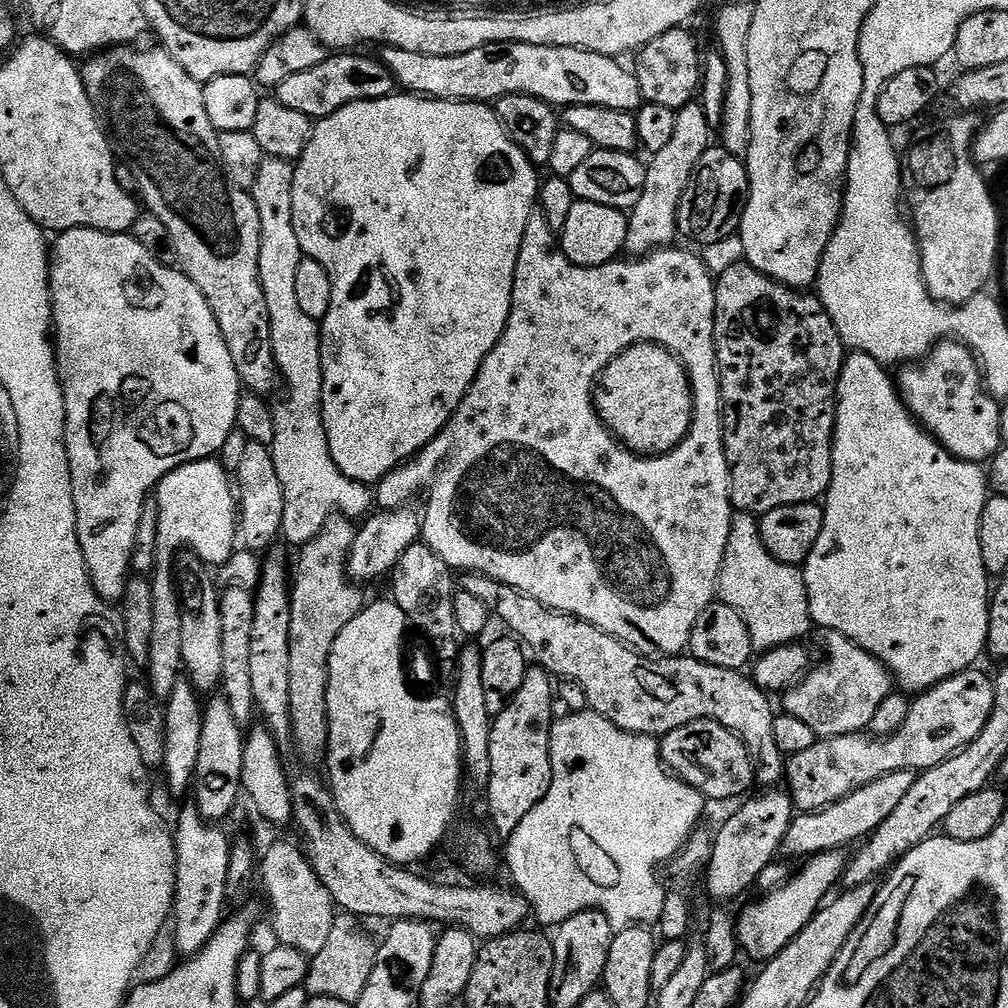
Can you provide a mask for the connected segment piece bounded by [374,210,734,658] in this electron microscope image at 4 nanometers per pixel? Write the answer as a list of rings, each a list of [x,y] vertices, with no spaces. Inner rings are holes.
[[[533,210],[530,214],[530,222],[526,222],[526,234],[522,238],[522,246],[518,254],[518,266],[514,270],[514,290],[512,291],[512,309],[510,310],[510,318],[506,322],[506,330],[502,334],[502,338],[494,346],[494,350],[490,350],[490,354],[482,362],[482,366],[478,370],[476,380],[470,386],[470,390],[466,394],[466,398],[462,398],[462,402],[456,408],[456,413],[450,418],[450,422],[437,434],[425,448],[422,449],[412,459],[407,460],[405,464],[400,464],[390,474],[381,478],[379,484],[374,488],[374,504],[377,509],[391,510],[393,508],[405,507],[419,492],[424,492],[428,488],[428,509],[423,509],[422,525],[423,543],[427,544],[430,550],[434,550],[434,554],[438,554],[438,558],[442,558],[442,562],[446,562],[449,568],[459,570],[461,573],[479,573],[481,576],[489,576],[498,582],[502,582],[506,586],[510,586],[519,592],[525,592],[530,598],[534,598],[538,602],[542,602],[547,608],[553,612],[559,612],[566,616],[576,616],[580,620],[585,620],[588,624],[593,624],[598,630],[602,630],[606,634],[610,634],[616,640],[621,640],[622,643],[628,645],[629,648],[636,649],[641,654],[651,654],[656,658],[671,658],[679,656],[688,648],[688,643],[692,637],[694,626],[698,622],[698,618],[702,618],[702,610],[706,610],[717,599],[718,585],[720,583],[720,571],[722,570],[722,562],[726,554],[726,542],[730,542],[730,530],[732,529],[732,518],[734,509],[732,507],[732,479],[730,478],[730,470],[726,462],[726,450],[724,449],[724,410],[720,399],[720,367],[716,361],[716,280],[714,276],[708,273],[708,268],[695,256],[692,252],[683,252],[680,246],[670,248],[659,248],[657,252],[650,252],[646,256],[633,259],[632,264],[620,264],[621,262],[613,262],[604,264],[601,268],[583,268],[574,262],[567,260],[560,250],[557,233],[550,230],[550,226],[546,222],[546,218],[539,210]],[[636,344],[659,344],[666,351],[670,351],[683,364],[685,371],[688,374],[689,382],[692,385],[693,398],[693,416],[692,425],[689,428],[688,436],[672,452],[668,452],[661,456],[647,457],[636,455],[632,451],[628,451],[619,440],[600,420],[599,414],[596,412],[596,407],[593,404],[594,389],[597,387],[600,377],[604,371],[619,355],[633,347]]]

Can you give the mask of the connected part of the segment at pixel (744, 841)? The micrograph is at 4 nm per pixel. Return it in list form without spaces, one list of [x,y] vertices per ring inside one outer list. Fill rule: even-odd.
[[[768,790],[760,795],[764,796],[745,799],[738,814],[716,834],[713,854],[706,865],[708,896],[712,900],[736,900],[747,888],[755,889],[762,870],[781,855],[794,815],[792,798],[784,790]]]

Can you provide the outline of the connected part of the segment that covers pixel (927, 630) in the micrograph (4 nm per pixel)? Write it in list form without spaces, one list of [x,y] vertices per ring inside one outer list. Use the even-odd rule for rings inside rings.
[[[849,351],[844,357],[844,365],[842,366],[842,374],[838,378],[838,386],[836,387],[836,429],[832,435],[832,481],[828,487],[826,495],[822,500],[822,507],[824,509],[824,525],[822,526],[822,534],[818,534],[818,542],[814,542],[814,550],[808,555],[807,560],[802,565],[804,573],[804,581],[808,587],[808,601],[810,602],[810,614],[812,615],[813,625],[817,629],[829,628],[830,630],[838,630],[842,634],[846,634],[846,638],[850,638],[858,646],[862,646],[873,656],[878,658],[886,665],[888,671],[892,673],[895,683],[899,685],[905,693],[919,694],[927,692],[937,684],[939,680],[950,678],[959,672],[966,672],[969,668],[977,663],[976,659],[981,655],[985,655],[988,646],[988,605],[990,603],[990,577],[986,566],[982,562],[982,546],[978,542],[978,526],[982,518],[982,510],[986,506],[988,497],[990,495],[990,480],[986,475],[985,469],[978,464],[971,464],[968,460],[959,460],[957,456],[952,456],[943,448],[938,441],[932,436],[929,436],[911,412],[904,405],[903,400],[900,399],[900,393],[897,385],[888,377],[889,369],[878,363],[874,358],[870,358],[870,354],[862,354],[861,352]]]

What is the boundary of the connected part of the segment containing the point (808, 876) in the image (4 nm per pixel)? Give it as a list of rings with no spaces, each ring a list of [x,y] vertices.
[[[843,851],[839,852],[819,852],[816,856],[807,857],[803,861],[804,869],[800,873],[793,875],[785,884],[779,888],[771,889],[761,900],[756,900],[741,916],[738,916],[736,923],[736,942],[741,953],[744,952],[752,960],[760,960],[759,962],[767,962],[773,960],[778,954],[782,954],[782,950],[786,950],[786,946],[790,946],[790,942],[794,938],[798,938],[798,934],[808,925],[808,923],[816,917],[816,913],[820,911],[822,905],[829,899],[831,890],[835,884],[839,885],[844,879],[844,869],[848,867],[850,860]]]

